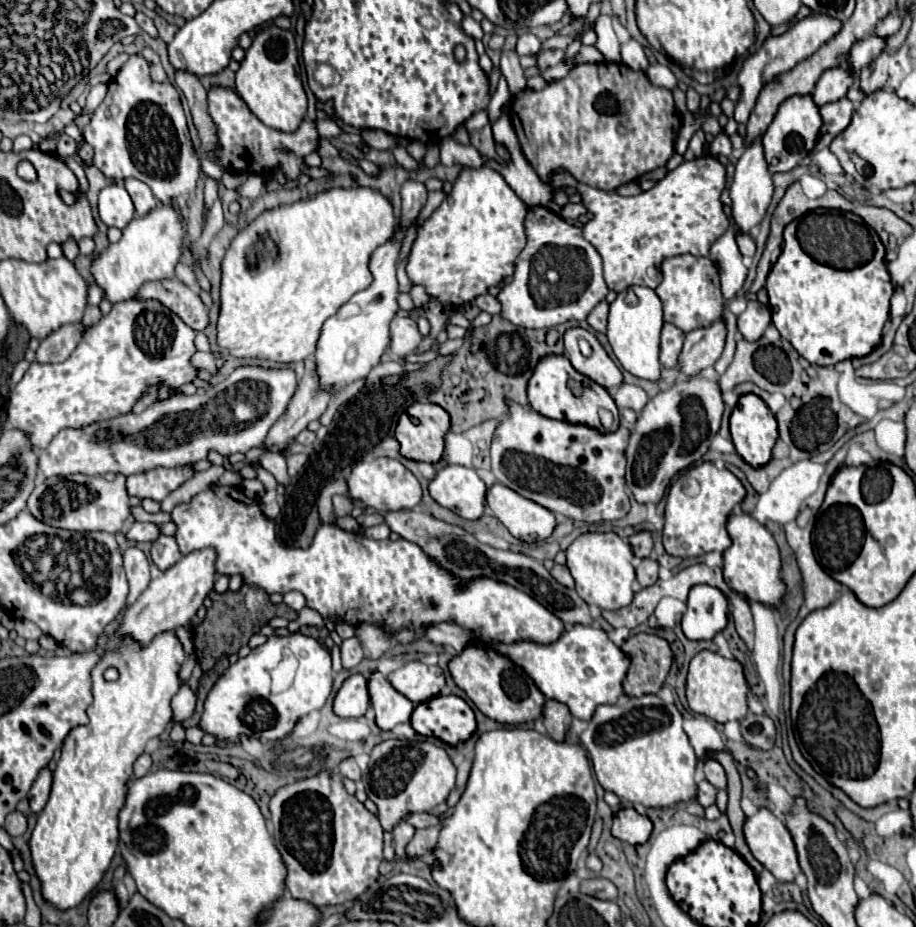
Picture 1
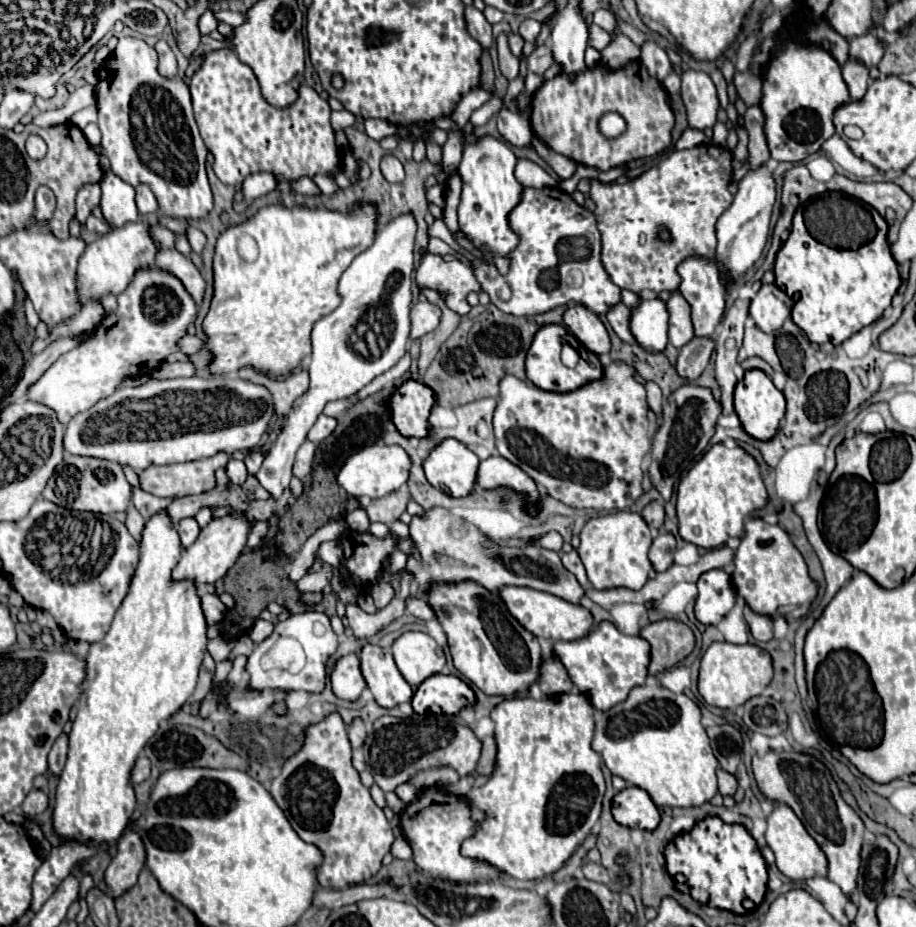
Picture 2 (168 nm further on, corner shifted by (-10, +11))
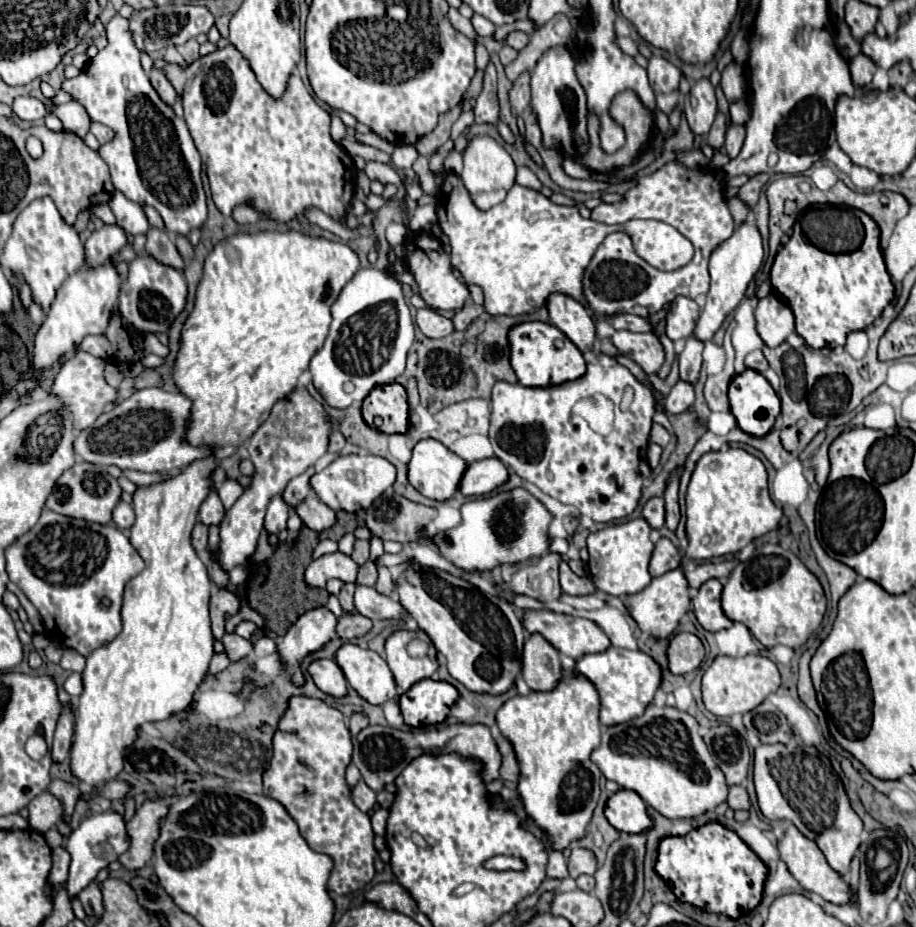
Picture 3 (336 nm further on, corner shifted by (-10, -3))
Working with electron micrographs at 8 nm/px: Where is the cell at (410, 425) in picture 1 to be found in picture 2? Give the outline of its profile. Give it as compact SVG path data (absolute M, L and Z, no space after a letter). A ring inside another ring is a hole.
M406 380L390 400L392 422L398 432L408 438L426 438L428 418L436 402L438 396L432 388L416 380Z

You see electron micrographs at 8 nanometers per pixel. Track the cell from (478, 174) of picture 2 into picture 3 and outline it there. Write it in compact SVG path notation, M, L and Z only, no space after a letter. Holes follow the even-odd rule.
M474 136L466 150L464 150L464 170L462 170L462 180L468 192L472 194L474 204L478 208L486 210L496 204L500 204L506 198L506 192L512 188L516 176L516 166L510 158L510 154L490 136Z

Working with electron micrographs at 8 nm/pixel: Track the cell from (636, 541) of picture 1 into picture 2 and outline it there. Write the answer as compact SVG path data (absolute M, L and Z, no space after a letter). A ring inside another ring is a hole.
M650 502L644 510L642 510L642 518L646 520L650 530L660 530L664 524L664 508L658 502Z

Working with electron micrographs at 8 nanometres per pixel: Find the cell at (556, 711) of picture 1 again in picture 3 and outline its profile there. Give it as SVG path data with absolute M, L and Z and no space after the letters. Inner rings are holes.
M530 634L524 642L520 674L532 690L554 688L562 676L558 650L544 636Z

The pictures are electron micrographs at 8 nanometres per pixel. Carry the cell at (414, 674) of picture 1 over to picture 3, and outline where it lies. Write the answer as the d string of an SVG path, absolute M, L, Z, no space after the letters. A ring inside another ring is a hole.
M396 630L386 638L386 662L394 674L400 692L406 692L412 684L416 684L422 678L430 678L438 670L434 648L430 648L430 652L424 658L408 656L406 644L412 638L424 638L428 642L428 636L424 632L410 632L410 630Z

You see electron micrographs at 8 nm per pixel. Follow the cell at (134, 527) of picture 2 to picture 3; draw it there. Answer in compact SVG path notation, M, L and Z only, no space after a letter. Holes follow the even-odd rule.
M120 500L118 506L116 506L114 512L112 512L112 522L114 522L120 530L126 532L126 530L130 528L130 524L134 524L134 510L132 510L132 506L126 504L124 500Z

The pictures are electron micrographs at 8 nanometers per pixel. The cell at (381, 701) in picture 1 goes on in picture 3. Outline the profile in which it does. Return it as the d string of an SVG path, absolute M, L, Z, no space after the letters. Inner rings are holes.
M346 642L336 650L336 662L348 684L370 704L384 704L386 700L398 698L394 676L386 660L370 648Z

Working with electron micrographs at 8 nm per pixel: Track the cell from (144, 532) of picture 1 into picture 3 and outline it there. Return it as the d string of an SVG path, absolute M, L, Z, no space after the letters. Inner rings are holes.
M212 492L206 500L204 500L204 504L202 504L202 508L200 508L200 522L204 522L204 524L220 524L222 522L222 518L224 518L224 506L222 506L222 502L220 502L220 498L218 498L218 494L216 492Z

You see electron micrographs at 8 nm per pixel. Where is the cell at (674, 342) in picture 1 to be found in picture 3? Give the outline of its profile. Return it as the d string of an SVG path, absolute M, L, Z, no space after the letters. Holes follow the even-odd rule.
M678 296L666 316L666 334L670 340L688 338L694 332L694 324L700 316L700 308L692 298Z

